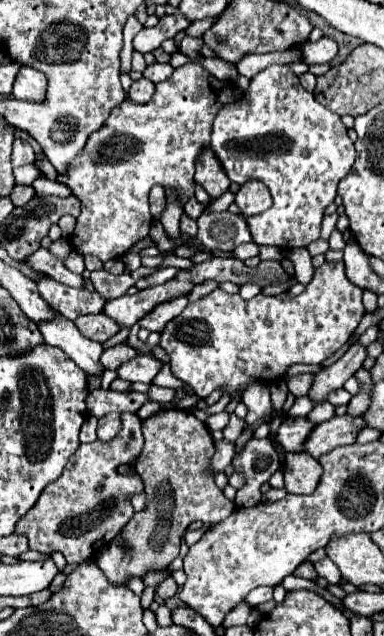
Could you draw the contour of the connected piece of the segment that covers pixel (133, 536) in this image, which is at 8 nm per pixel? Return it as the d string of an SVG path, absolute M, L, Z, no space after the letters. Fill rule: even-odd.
M175 408L175 410L161 410L153 416L149 416L147 420L143 420L141 424L143 424L143 434L145 434L145 446L143 446L143 454L139 456L135 468L137 468L137 474L145 482L147 506L145 506L145 510L135 512L133 518L127 522L127 526L121 532L123 534L121 542L113 540L97 556L97 566L105 572L109 582L115 582L115 584L123 584L129 576L141 578L147 570L167 568L179 556L179 542L191 522L201 520L203 524L217 524L217 522L223 522L225 518L229 518L229 514L233 514L233 510L235 510L235 504L231 500L227 500L223 496L223 492L213 482L213 474L209 470L209 460L211 460L211 454L215 448L213 448L211 432L205 426L205 422L197 420L193 414L189 414L185 410ZM121 544L131 546L131 550L123 552Z

